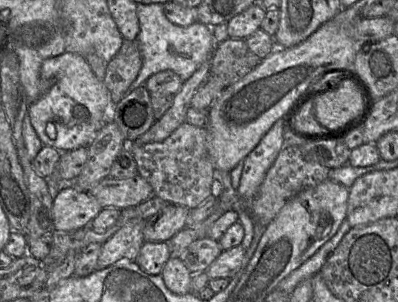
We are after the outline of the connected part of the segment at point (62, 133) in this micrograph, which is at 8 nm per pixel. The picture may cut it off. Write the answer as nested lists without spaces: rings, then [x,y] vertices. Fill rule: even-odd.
[[[65,52],[45,59],[40,68],[40,77],[50,81],[50,89],[28,106],[27,115],[43,145],[53,147],[59,152],[88,147],[99,130],[108,121],[113,121],[113,108],[116,104],[113,104],[104,81],[94,75],[82,55]],[[48,123],[53,123],[56,128],[55,139],[45,133]]]

